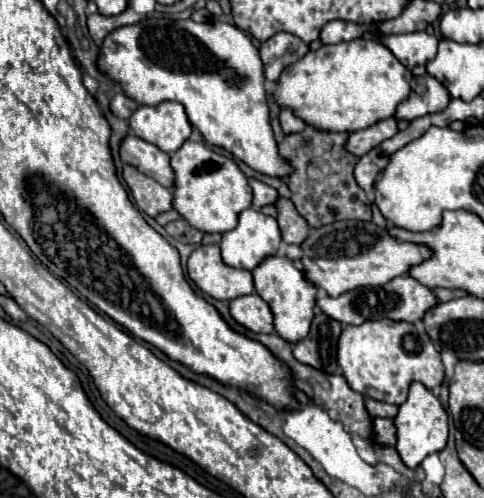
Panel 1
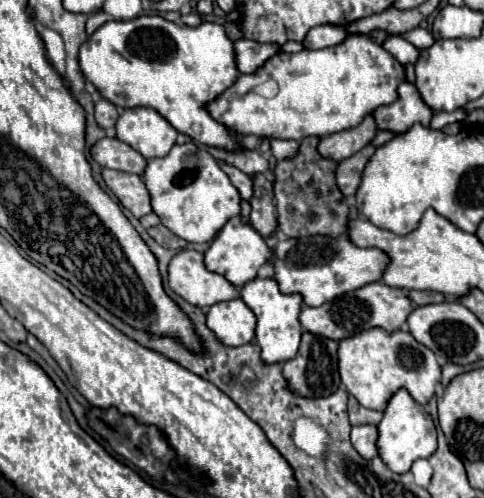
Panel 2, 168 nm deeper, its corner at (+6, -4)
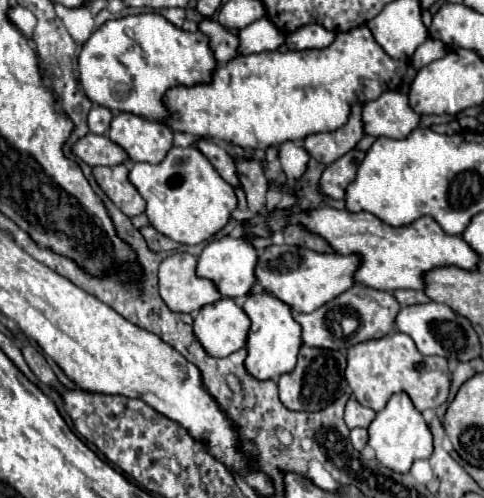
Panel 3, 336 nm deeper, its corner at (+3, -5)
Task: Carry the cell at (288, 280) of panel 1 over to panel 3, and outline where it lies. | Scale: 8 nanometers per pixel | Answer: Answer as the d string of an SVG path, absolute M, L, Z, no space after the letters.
M269 292L249 294L243 304L245 314L251 320L251 328L247 334L247 358L245 368L257 380L277 380L281 374L287 374L295 368L297 352L301 348L301 326L293 320L291 308L271 296Z

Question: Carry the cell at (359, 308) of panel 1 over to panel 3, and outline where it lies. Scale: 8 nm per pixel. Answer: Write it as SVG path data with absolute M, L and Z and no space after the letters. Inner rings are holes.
M353 284L349 290L345 290L331 302L323 304L315 312L309 312L309 314L295 312L293 318L303 328L303 344L305 346L327 348L327 350L347 350L355 344L387 336L393 330L397 312L399 312L399 302L395 300L395 296L391 292L367 288L363 284ZM347 322L349 322L349 330L345 330Z

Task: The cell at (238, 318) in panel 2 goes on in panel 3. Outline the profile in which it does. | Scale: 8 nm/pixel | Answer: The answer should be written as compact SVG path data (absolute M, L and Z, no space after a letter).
M221 298L203 306L193 320L193 334L213 358L225 358L245 346L251 320L231 300Z

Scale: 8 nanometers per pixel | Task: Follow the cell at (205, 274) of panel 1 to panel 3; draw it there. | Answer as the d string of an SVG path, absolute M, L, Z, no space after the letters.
M187 252L167 256L159 266L159 294L169 310L195 314L221 298L211 280L195 274L197 258Z

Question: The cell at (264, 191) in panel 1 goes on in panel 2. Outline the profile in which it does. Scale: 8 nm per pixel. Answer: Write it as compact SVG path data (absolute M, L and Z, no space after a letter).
M220 163L220 167L222 167L224 173L230 177L232 185L240 191L242 199L244 199L244 201L250 201L250 199L252 199L252 193L254 193L254 189L252 189L252 179L250 179L246 173L242 173L242 171L238 171L236 167L232 167L232 165Z

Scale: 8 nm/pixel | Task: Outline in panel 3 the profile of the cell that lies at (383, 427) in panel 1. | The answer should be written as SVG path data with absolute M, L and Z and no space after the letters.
M353 428L351 430L351 444L355 446L355 450L363 450L363 446L367 444L367 430L365 428Z

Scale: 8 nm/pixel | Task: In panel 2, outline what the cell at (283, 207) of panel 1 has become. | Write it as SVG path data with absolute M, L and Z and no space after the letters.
M264 175L254 177L254 197L250 199L252 213L250 223L264 235L270 237L278 231L276 215L274 215L274 193L272 183L264 179Z

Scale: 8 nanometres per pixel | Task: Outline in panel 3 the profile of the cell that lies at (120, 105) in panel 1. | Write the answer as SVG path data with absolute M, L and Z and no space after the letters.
M93 106L89 116L87 116L87 126L93 134L105 134L109 130L111 124L111 110L103 108L103 106Z

